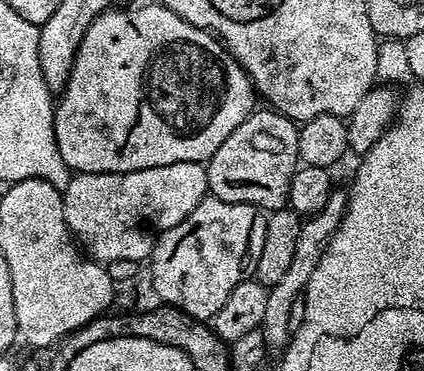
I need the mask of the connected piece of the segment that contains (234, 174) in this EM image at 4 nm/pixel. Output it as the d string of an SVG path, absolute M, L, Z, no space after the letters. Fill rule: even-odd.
M252 111L251 115L217 146L217 154L206 161L207 186L210 195L225 202L251 204L260 210L274 210L284 207L289 198L289 182L293 182L295 169L300 167L297 138L299 130L296 121L280 112Z

